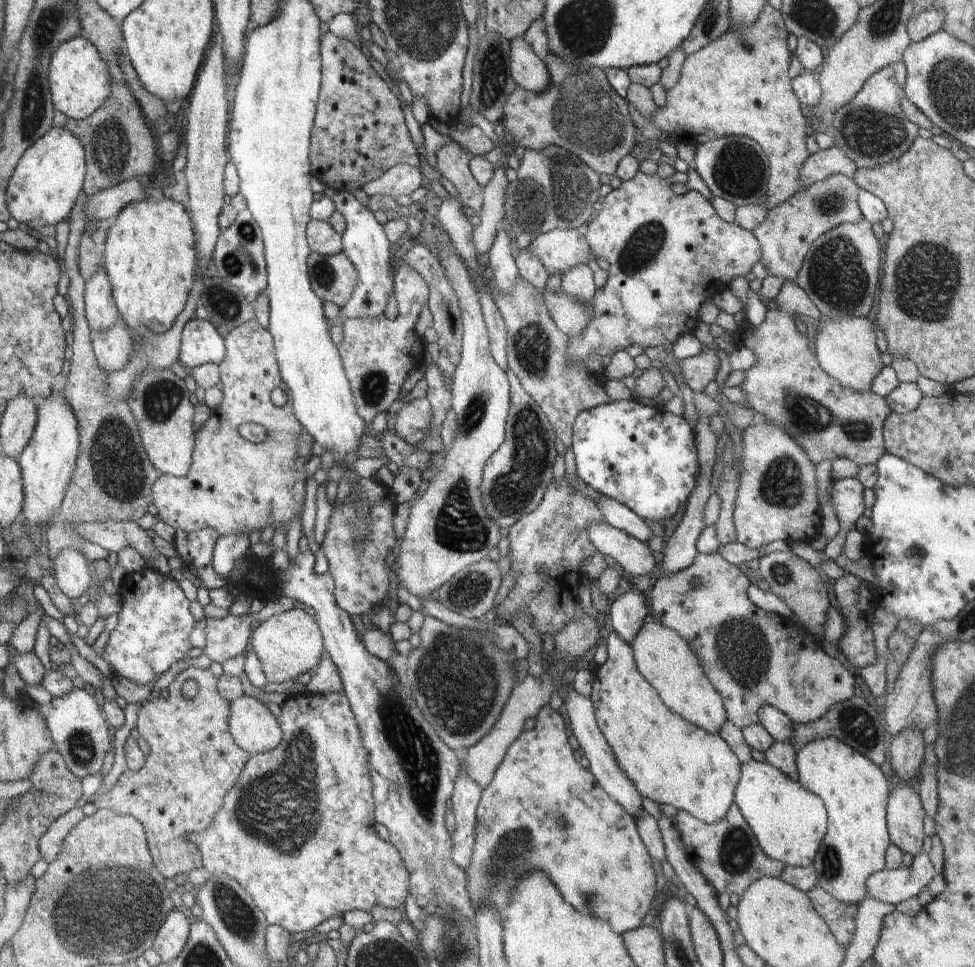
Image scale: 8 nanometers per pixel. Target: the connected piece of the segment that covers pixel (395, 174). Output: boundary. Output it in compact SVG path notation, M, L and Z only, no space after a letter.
M399 164L387 170L380 178L363 186L364 192L370 197L371 195L392 195L400 194L410 195L414 190L421 186L423 176L418 168Z

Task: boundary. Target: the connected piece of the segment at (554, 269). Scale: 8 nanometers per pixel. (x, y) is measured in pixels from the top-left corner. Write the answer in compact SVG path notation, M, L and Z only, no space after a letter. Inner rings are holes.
M554 229L540 234L527 246L526 250L542 263L549 277L553 274L563 277L576 265L587 265L590 258L596 259L585 236L578 233L576 229Z

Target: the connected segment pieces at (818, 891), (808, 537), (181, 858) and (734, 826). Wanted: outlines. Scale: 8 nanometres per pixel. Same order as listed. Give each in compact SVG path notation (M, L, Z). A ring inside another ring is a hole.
M818 886L807 892L807 895L816 912L829 926L830 932L847 948L855 931L857 905L846 904Z
M770 421L749 425L742 435L743 468L733 514L737 541L758 549L776 540L810 543L822 534L816 464L784 427Z
M189 667L183 670L174 678L168 690L168 699L152 699L142 704L138 711L137 729L140 736L150 745L151 753L148 758L144 757L136 739L128 737L125 742L125 756L129 769L120 776L112 790L107 793L100 793L98 790L90 801L98 809L110 809L138 820L144 827L154 866L165 879L181 880L191 870L203 867L200 849L185 838L186 834L201 833L212 824L226 793L234 786L245 767L249 754L234 742L230 734L228 717L231 706L218 692L216 675L209 668ZM186 680L194 680L198 685L198 692L192 699L185 698L181 692L181 686Z
M736 803L730 805L728 814L715 823L705 823L686 811L679 810L675 815L675 827L679 830L689 861L707 878L718 892L742 896L751 882L762 877L778 878L786 865L764 854L759 842L742 816Z

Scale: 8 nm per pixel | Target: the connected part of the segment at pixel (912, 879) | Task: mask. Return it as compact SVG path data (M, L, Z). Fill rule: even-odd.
M922 852L914 857L909 868L884 868L870 875L866 879L866 892L878 902L896 906L909 898L917 897L920 890L930 884L935 874L928 855Z

